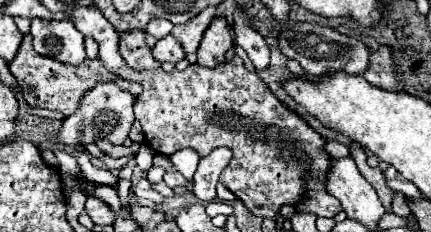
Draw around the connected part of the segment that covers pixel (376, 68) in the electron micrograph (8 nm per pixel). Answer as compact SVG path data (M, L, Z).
M380 46L378 52L374 52L370 56L370 64L368 64L366 72L362 72L362 76L374 86L400 92L400 84L394 76L394 64L392 64L392 54L390 54L388 46Z

